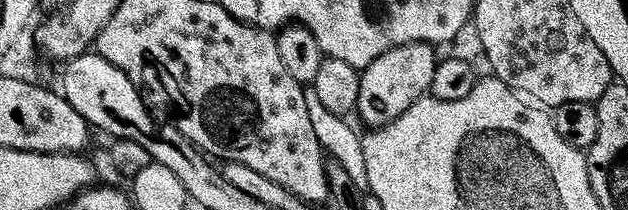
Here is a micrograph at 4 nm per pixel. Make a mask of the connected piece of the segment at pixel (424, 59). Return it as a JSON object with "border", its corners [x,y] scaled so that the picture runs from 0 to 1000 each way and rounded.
{"border":[[[651,205],[618,233],[599,290],[575,324],[573,462],[567,548],[589,614],[600,614],[637,557],[658,490],[674,467],[688,405],[688,348],[694,295],[693,229],[683,205]]]}

